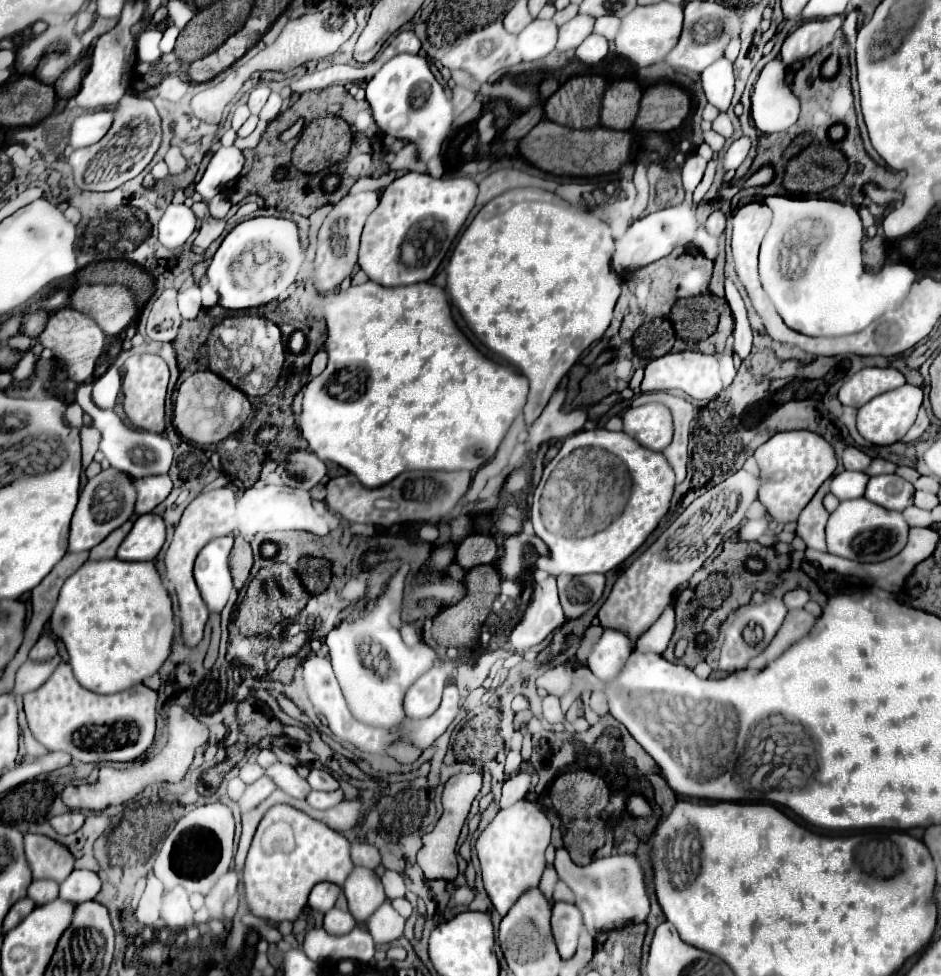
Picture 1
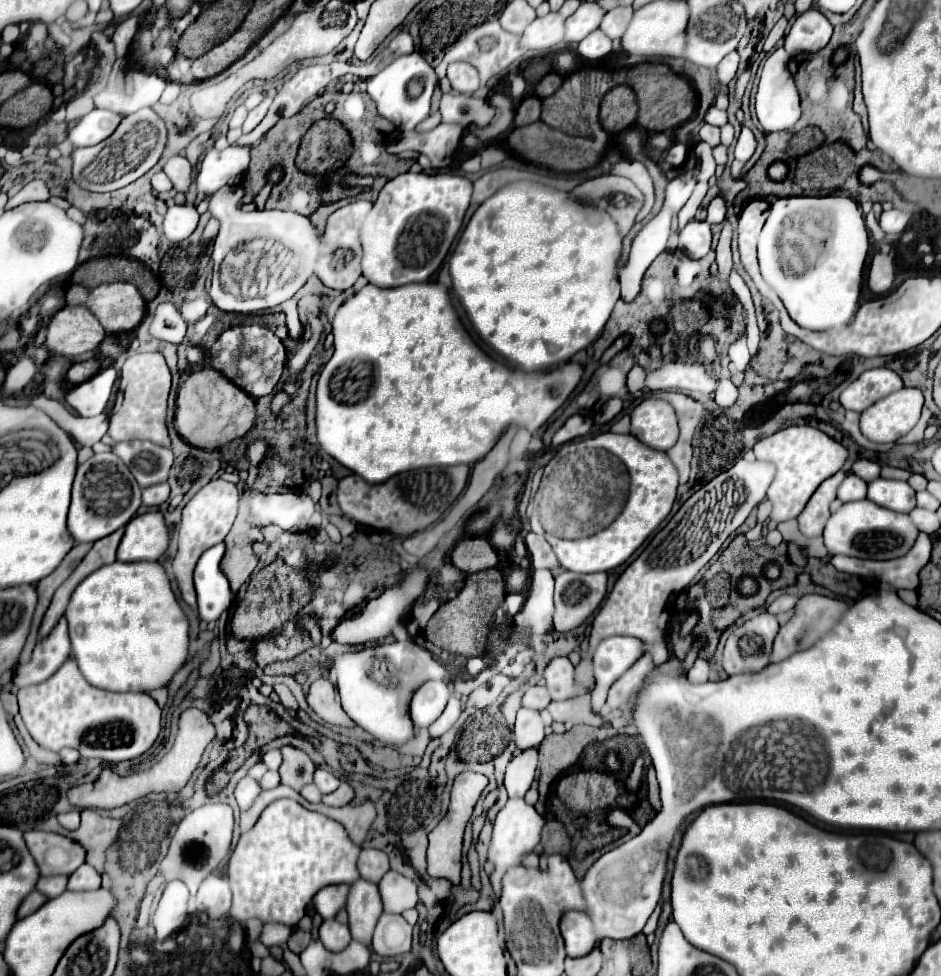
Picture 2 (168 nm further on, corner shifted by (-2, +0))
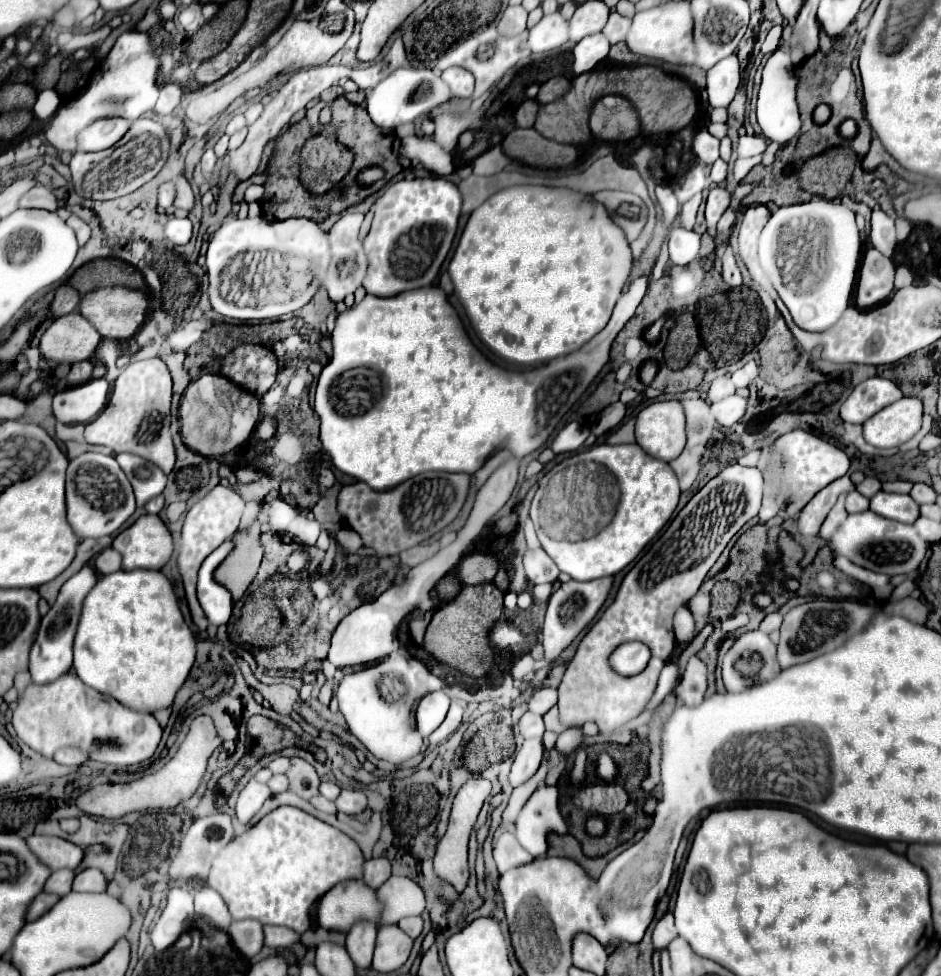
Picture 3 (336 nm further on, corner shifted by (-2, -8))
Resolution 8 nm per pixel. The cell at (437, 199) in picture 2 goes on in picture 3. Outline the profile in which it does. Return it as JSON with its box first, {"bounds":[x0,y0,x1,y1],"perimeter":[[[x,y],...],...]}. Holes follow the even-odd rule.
{"bounds":[363,177,461,297],"perimeter":[[[443,177],[401,179],[389,185],[375,201],[371,231],[365,237],[365,253],[369,257],[369,271],[363,281],[365,291],[375,297],[393,297],[431,285],[451,249],[459,211],[461,193]]]}

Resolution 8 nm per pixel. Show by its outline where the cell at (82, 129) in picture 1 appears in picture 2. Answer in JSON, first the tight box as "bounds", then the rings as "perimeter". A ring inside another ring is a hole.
{"bounds":[69,109,121,147],"perimeter":[[[93,109],[81,117],[69,131],[69,141],[73,147],[89,147],[107,139],[119,125],[121,115],[107,109]]]}

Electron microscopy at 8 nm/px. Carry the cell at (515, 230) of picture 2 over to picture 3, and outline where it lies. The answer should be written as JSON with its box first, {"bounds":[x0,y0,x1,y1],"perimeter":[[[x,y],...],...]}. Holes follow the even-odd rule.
{"bounds":[447,185,631,367],"perimeter":[[[513,185],[471,213],[447,271],[477,335],[503,359],[535,367],[577,351],[607,325],[631,273],[631,249],[623,229],[591,195],[569,187]]]}

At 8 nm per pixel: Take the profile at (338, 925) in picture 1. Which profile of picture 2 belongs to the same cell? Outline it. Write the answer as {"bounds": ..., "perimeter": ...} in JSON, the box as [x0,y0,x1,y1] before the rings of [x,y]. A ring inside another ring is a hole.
{"bounds":[319,919,351,951],"perimeter":[[[327,919],[319,927],[319,939],[325,947],[329,947],[329,951],[341,951],[349,945],[351,933],[349,933],[349,927],[339,923],[337,919]]]}

